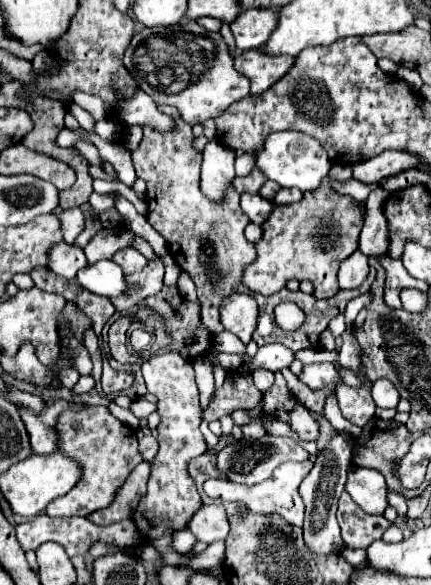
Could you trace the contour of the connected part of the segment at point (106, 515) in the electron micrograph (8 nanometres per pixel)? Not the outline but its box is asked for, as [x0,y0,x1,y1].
[89,461,151,525]

